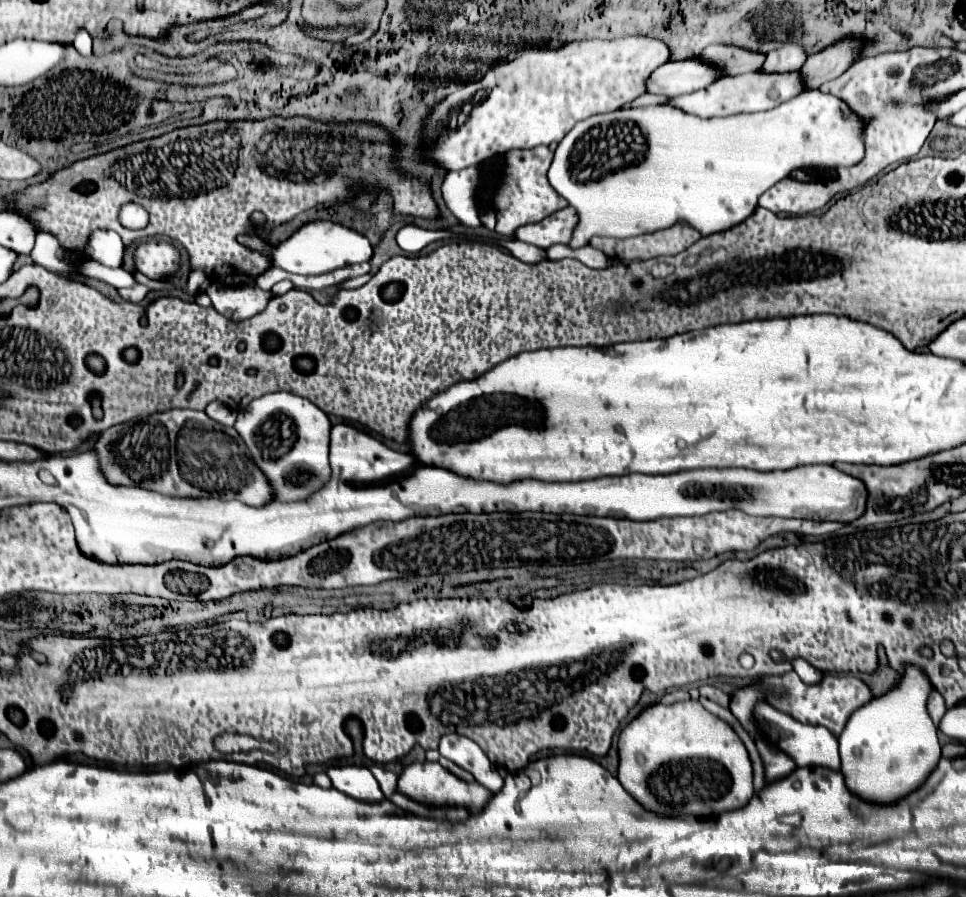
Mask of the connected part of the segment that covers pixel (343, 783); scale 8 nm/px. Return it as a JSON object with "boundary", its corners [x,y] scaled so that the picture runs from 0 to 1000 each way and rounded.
{"boundary":[[[371,853],[342,855],[340,866],[344,868],[346,880],[350,880],[366,891],[383,893],[383,895],[398,891],[393,875],[381,855],[371,855]]]}

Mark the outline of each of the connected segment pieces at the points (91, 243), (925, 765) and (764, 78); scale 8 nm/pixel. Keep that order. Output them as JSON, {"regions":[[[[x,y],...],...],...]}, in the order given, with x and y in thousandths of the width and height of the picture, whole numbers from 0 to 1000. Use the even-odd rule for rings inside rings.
{"regions":[[[[99,258],[92,264],[90,283],[83,282],[86,288],[99,289],[112,298],[126,295],[128,271],[120,258]]],[[[940,739],[936,741],[936,750],[932,753],[932,759],[919,773],[905,777],[905,781],[899,781],[896,786],[892,786],[892,790],[886,790],[880,797],[880,804],[876,806],[870,819],[870,844],[872,844],[872,862],[882,884],[886,884],[896,893],[921,895],[944,884],[948,877],[952,877],[959,871],[959,862],[963,862],[973,846],[971,813],[965,806],[959,790],[963,770],[965,764],[959,750],[950,741]]],[[[770,81],[764,86],[747,86],[733,95],[731,99],[702,106],[698,110],[692,110],[692,117],[698,117],[700,122],[706,122],[708,126],[720,128],[720,130],[756,130],[766,126],[785,126],[785,124],[797,124],[818,108],[826,106],[830,101],[830,86],[826,81]]]]}

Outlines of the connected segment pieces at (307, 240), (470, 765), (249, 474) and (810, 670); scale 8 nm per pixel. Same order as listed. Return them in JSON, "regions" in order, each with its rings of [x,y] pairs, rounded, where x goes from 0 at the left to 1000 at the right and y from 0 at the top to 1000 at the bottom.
{"regions":[[[[321,246],[304,258],[288,275],[282,275],[263,262],[246,262],[246,271],[277,287],[282,298],[304,307],[333,307],[356,295],[381,292],[386,284],[386,275],[378,263],[346,246]]],[[[474,817],[460,819],[455,824],[455,842],[470,848],[474,855],[487,860],[493,866],[493,871],[497,875],[501,875],[503,880],[507,880],[509,884],[520,880],[520,875],[522,875],[520,864],[505,848],[505,844],[499,839],[499,835],[495,831],[491,831],[491,826],[482,824]]],[[[174,456],[151,463],[149,469],[147,465],[135,467],[106,480],[97,494],[97,503],[110,536],[116,541],[149,541],[149,545],[176,554],[248,556],[259,565],[284,559],[280,536],[261,516],[244,478],[224,472],[211,458]]],[[[822,735],[822,748],[828,753],[828,757],[836,764],[847,761],[847,757],[851,757],[851,748],[847,748],[845,744],[841,744],[839,739],[834,739],[832,735]]]]}

